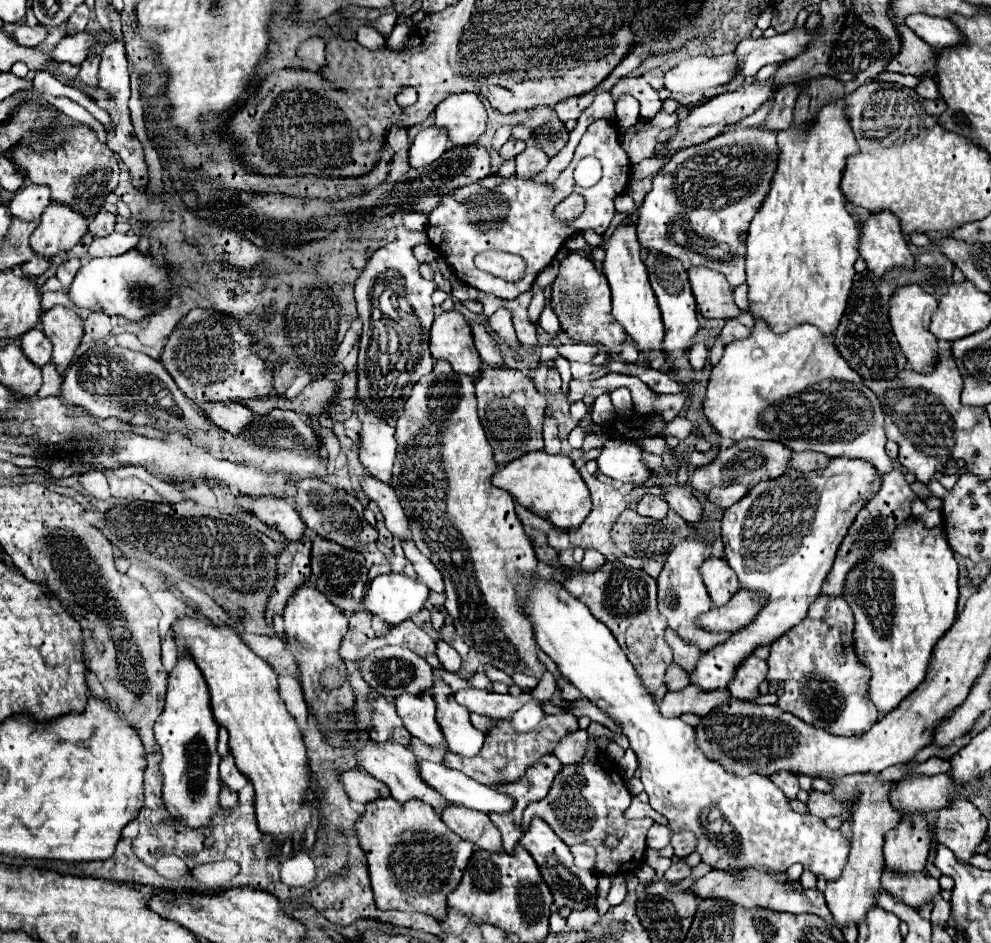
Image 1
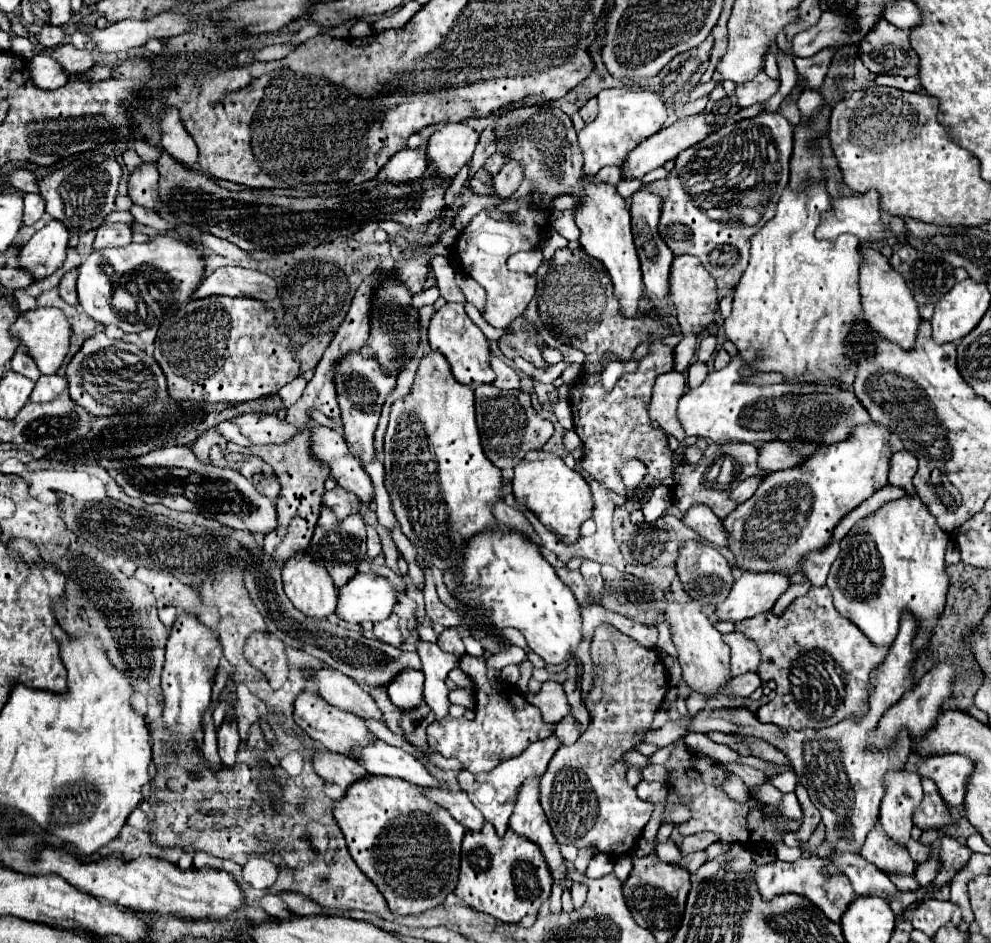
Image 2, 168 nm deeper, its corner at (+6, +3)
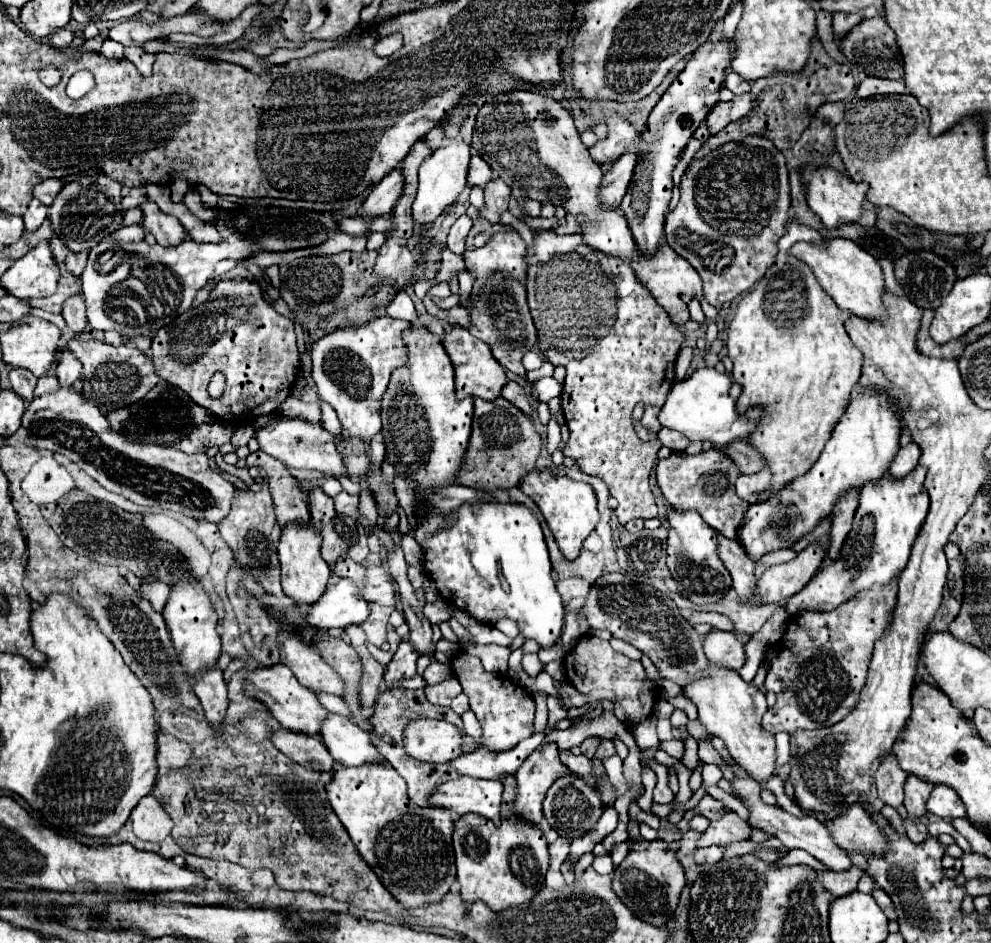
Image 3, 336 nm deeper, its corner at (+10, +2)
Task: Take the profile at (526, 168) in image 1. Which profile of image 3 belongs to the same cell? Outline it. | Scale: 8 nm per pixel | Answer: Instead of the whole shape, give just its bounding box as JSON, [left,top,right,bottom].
[478,178,510,224]

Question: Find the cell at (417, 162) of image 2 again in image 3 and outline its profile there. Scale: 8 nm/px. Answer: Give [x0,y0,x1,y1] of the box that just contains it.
[358,168,404,222]

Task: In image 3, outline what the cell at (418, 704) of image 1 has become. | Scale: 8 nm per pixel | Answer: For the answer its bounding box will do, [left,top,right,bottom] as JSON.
[384,640,420,688]

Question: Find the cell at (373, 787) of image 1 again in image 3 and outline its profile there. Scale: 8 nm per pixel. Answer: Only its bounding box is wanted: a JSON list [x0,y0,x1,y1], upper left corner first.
[270,728,334,774]

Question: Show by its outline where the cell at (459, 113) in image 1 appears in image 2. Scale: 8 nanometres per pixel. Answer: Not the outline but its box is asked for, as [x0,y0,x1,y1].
[428,121,478,181]

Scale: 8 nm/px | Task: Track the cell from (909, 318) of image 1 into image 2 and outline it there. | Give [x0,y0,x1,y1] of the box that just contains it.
[860,245,922,351]

